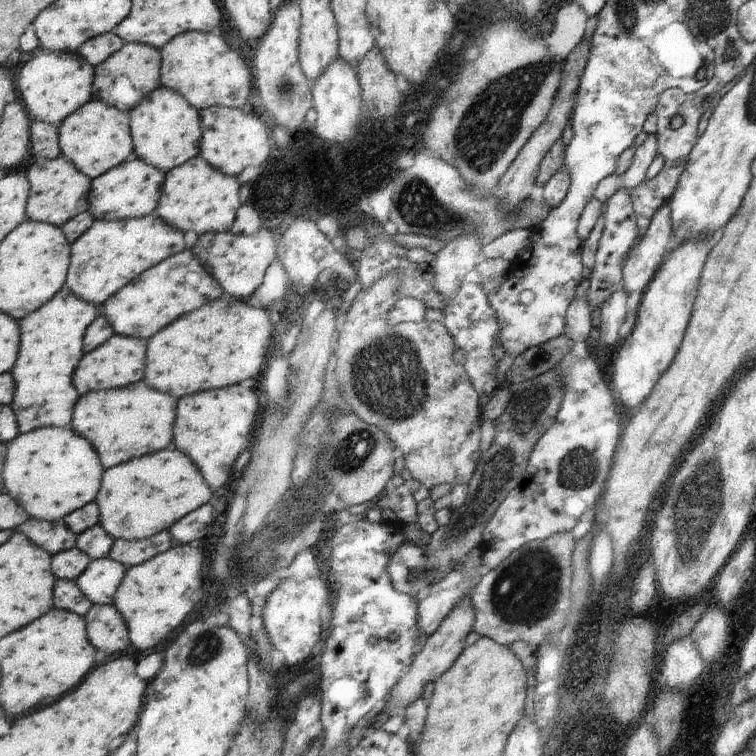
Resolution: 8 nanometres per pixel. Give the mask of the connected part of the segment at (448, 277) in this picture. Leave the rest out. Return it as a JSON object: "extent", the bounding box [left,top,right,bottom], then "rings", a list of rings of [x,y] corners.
{"extent":[431,234,482,298],"rings":[[[463,234],[435,254],[431,262],[434,270],[432,283],[443,298],[455,298],[461,292],[465,276],[477,268],[482,245],[477,234]]]}

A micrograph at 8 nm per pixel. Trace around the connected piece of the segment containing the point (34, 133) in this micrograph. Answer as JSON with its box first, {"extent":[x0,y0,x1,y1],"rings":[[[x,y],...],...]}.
{"extent":[31,120,63,158],"rings":[[[41,120],[31,122],[31,150],[37,158],[59,158],[63,154],[60,146],[60,127]]]}

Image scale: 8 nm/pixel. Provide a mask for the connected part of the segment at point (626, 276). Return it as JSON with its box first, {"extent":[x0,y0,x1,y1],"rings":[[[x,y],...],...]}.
{"extent":[621,202,678,294],"rings":[[[669,202],[657,208],[645,234],[637,238],[627,251],[621,269],[621,286],[627,294],[642,292],[663,262],[665,250],[672,250],[678,245],[671,232],[670,212]]]}

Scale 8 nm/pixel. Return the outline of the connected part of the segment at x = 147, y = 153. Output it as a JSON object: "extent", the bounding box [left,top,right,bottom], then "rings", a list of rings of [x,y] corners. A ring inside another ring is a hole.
{"extent":[130,86,204,173],"rings":[[[159,86],[155,92],[141,100],[137,108],[131,110],[130,116],[135,155],[164,173],[201,154],[204,132],[200,110],[189,104],[189,100],[185,100],[177,90]]]}

